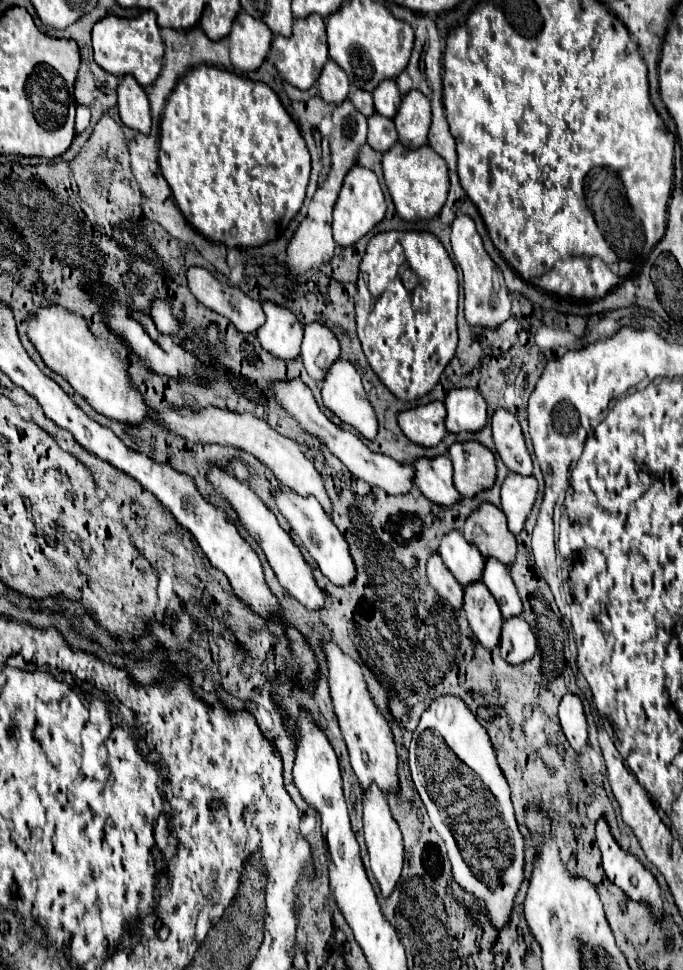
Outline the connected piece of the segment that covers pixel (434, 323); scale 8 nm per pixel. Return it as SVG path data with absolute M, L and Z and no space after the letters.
M378 232L360 264L356 322L368 364L400 400L428 394L458 344L458 272L432 232Z

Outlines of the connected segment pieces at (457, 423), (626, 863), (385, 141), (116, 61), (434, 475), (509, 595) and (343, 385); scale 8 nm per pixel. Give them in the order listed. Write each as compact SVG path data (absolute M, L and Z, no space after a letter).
M456 388L446 392L446 430L482 430L486 426L486 400L478 390Z
M600 818L598 824L596 824L596 840L598 840L598 848L602 852L602 866L604 866L604 872L606 876L616 884L620 886L620 890L624 894L628 894L632 900L638 900L638 902L646 902L654 916L656 918L662 918L664 912L662 912L662 898L660 898L660 886L656 882L656 878L640 864L640 860L632 854L628 854L626 850L622 850L622 846L616 842L616 838L612 836L610 832L610 826L606 822L606 818Z
M380 114L368 116L368 144L374 150L386 152L396 142L398 142L398 134L396 134L394 122L390 118L380 116Z
M148 10L138 18L120 18L114 14L102 18L92 30L92 48L94 48L94 62L98 66L116 76L132 74L142 86L152 84L162 70L164 42L156 26L156 14Z
M448 456L416 458L412 464L414 488L434 504L450 506L462 498L452 482L452 462Z
M486 560L484 572L482 572L482 582L490 590L490 594L496 598L504 618L518 616L522 612L522 602L518 598L510 572L504 564L500 564L498 560Z
M338 360L336 364L332 364L332 370L328 370L326 378L320 382L320 392L322 392L322 400L324 400L324 406L328 410L332 410L342 422L354 426L364 438L368 440L374 440L376 438L376 430L378 430L378 422L376 422L376 416L374 416L374 410L366 398L366 392L362 388L362 382L360 382L360 374L358 370L354 368L352 362L348 360Z

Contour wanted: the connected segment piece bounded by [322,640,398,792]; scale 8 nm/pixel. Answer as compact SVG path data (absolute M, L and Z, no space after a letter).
M322 640L322 652L326 658L326 666L328 666L328 686L330 686L334 712L340 722L340 730L350 752L350 762L360 784L368 788L374 782L384 792L398 788L398 756L396 756L392 732L390 732L388 722L380 714L380 710L372 702L372 696L368 692L360 666L354 660L350 660L330 640L328 642Z

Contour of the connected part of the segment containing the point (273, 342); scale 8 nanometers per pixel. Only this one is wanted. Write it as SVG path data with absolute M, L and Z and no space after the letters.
M262 302L262 310L266 314L266 322L256 332L260 344L280 360L300 356L302 324L298 318L288 308L274 302Z

